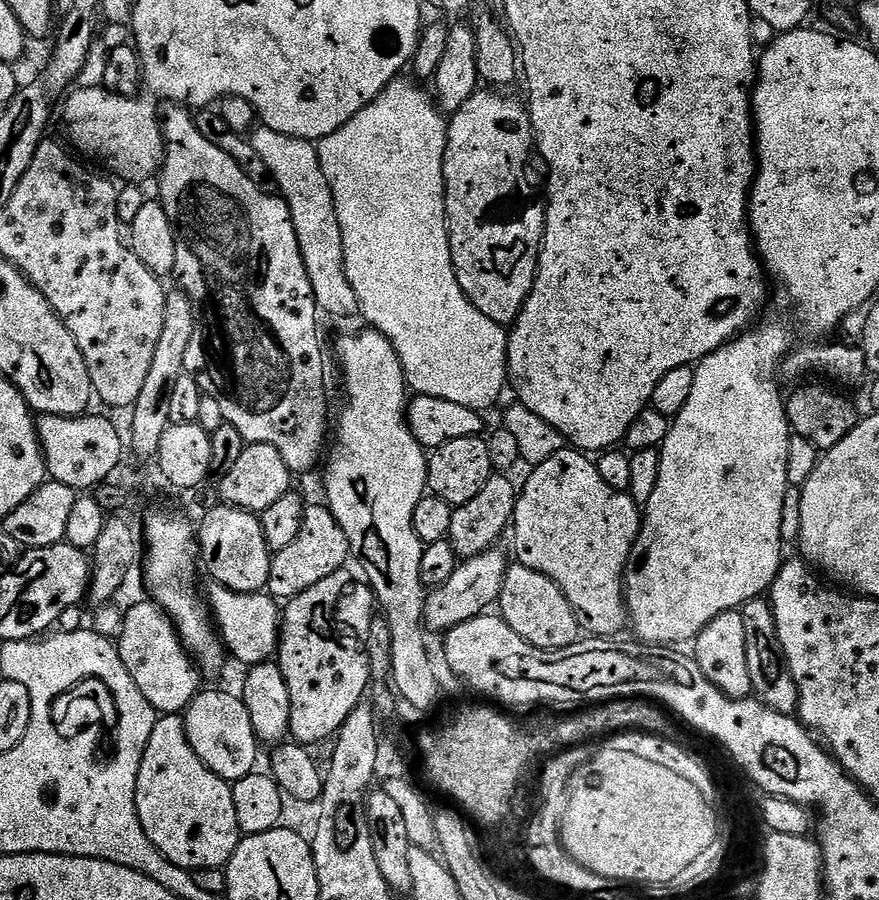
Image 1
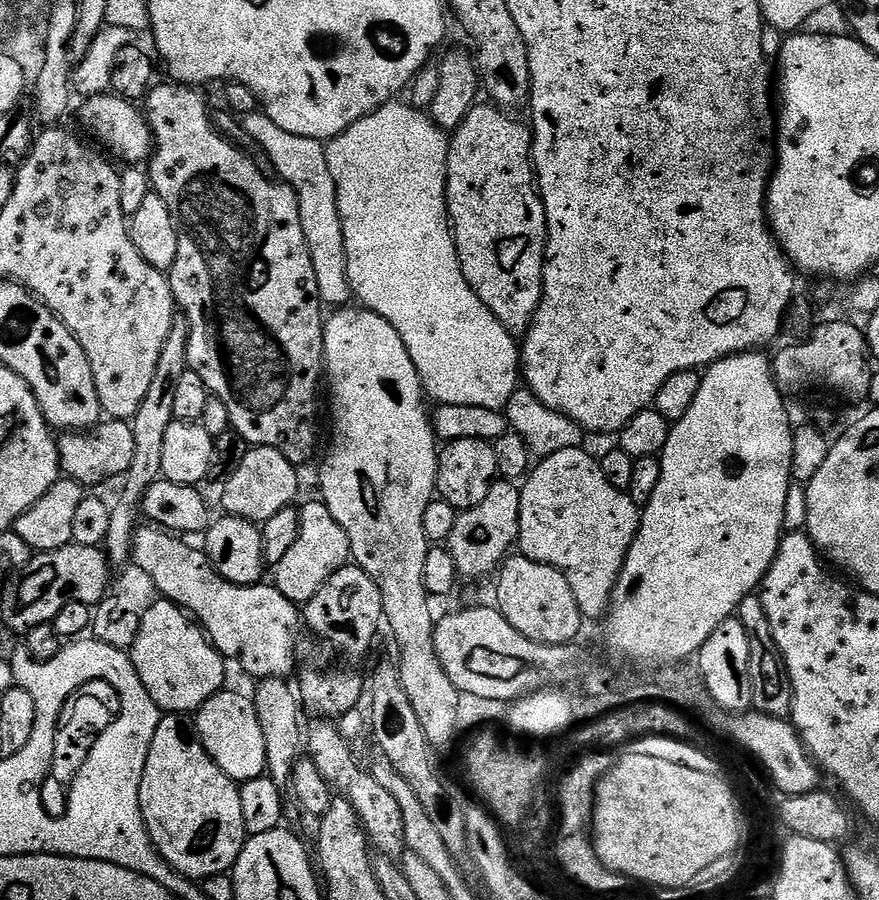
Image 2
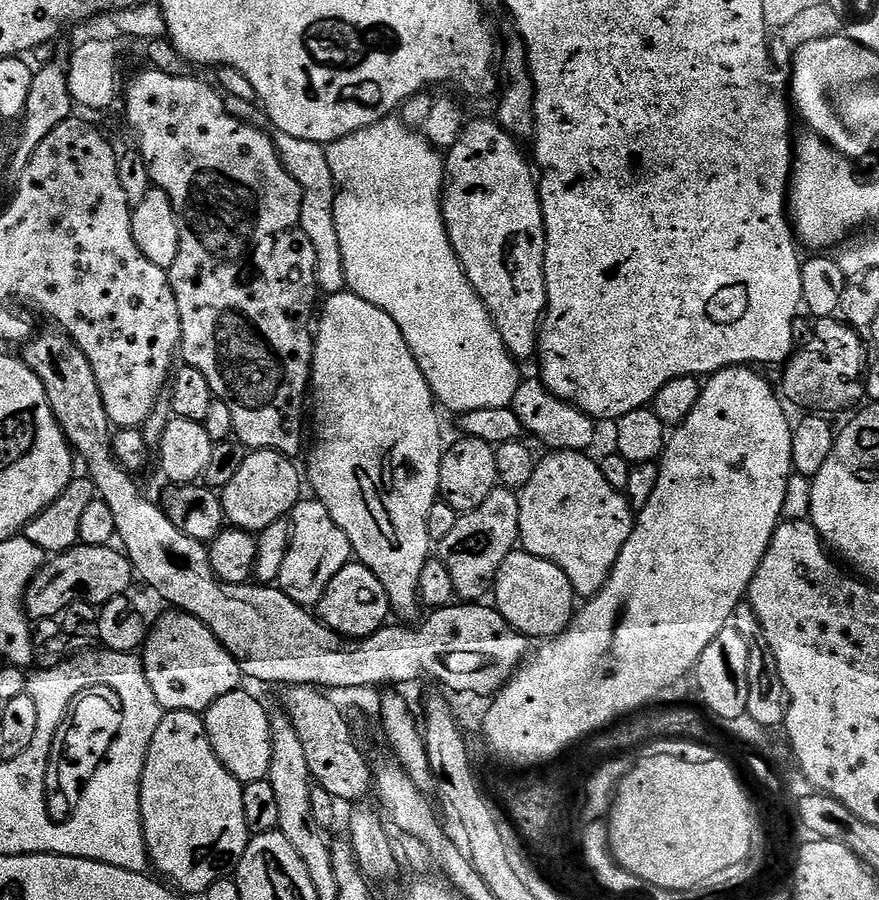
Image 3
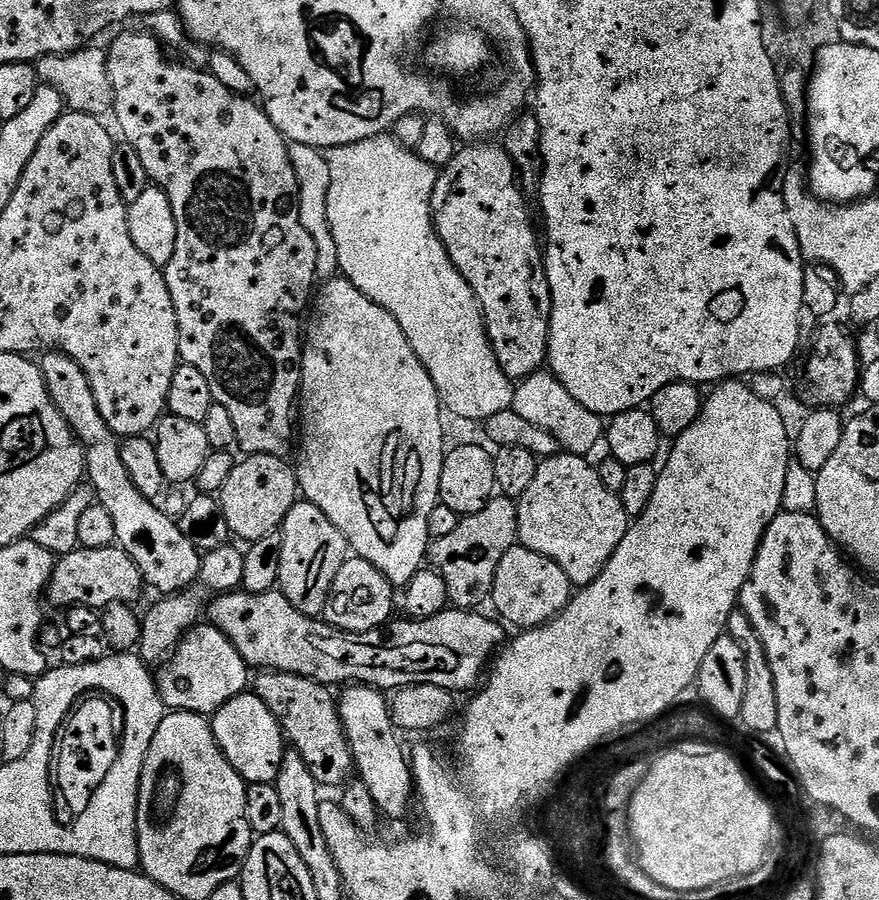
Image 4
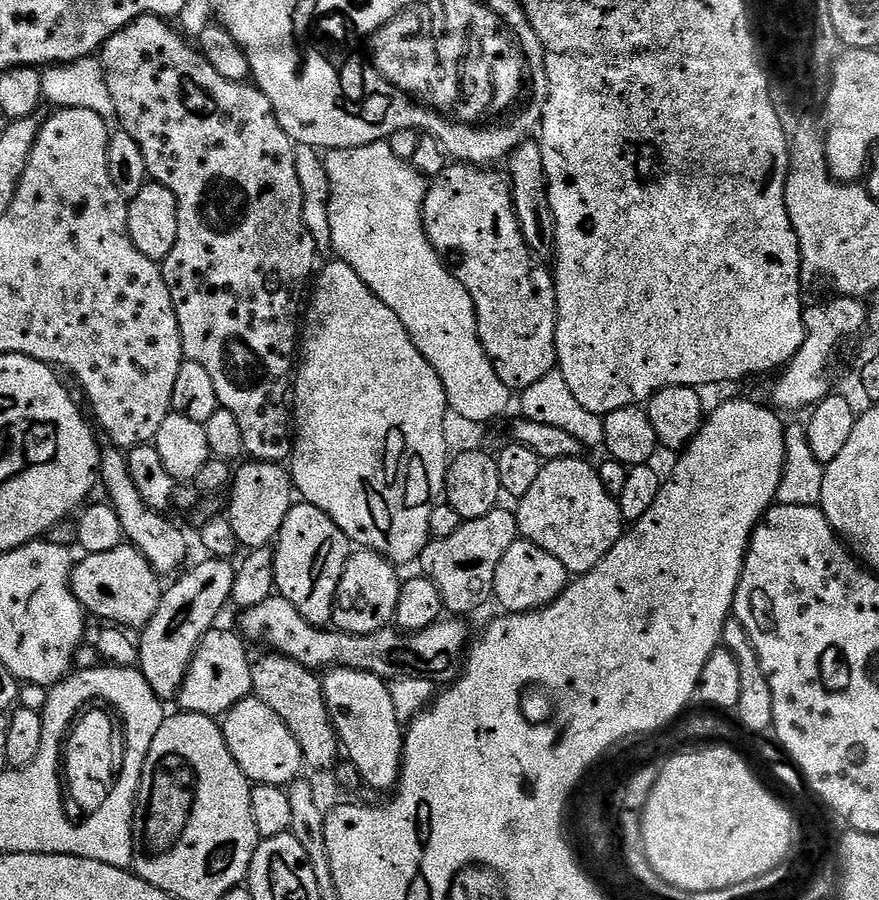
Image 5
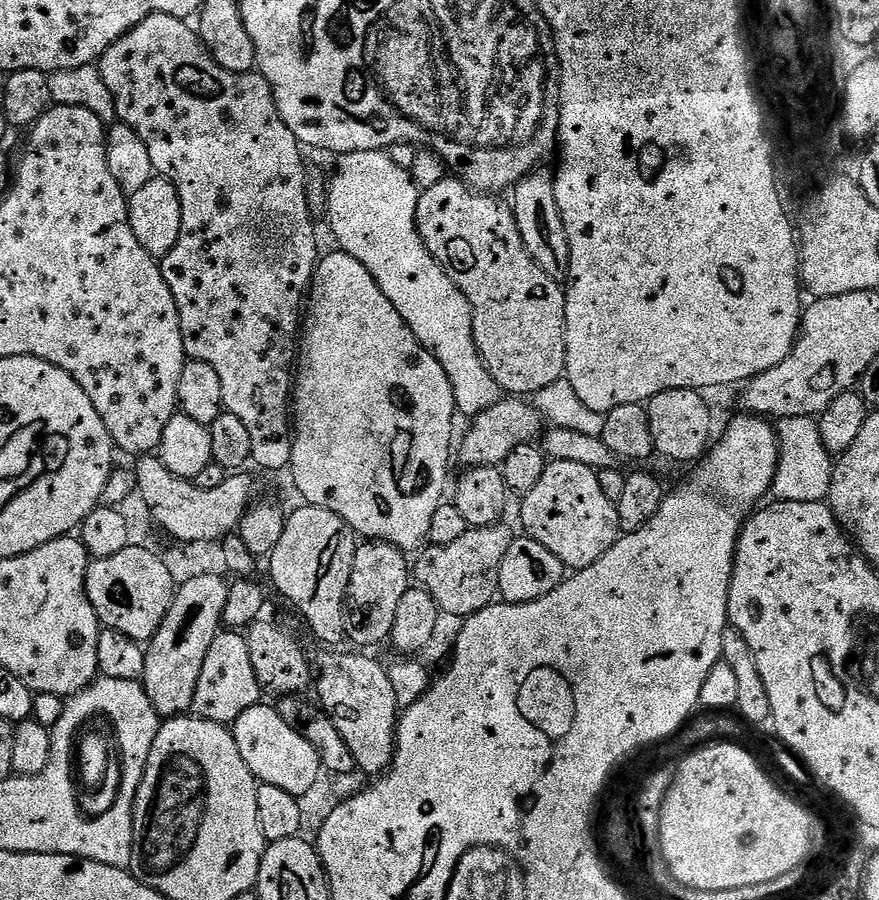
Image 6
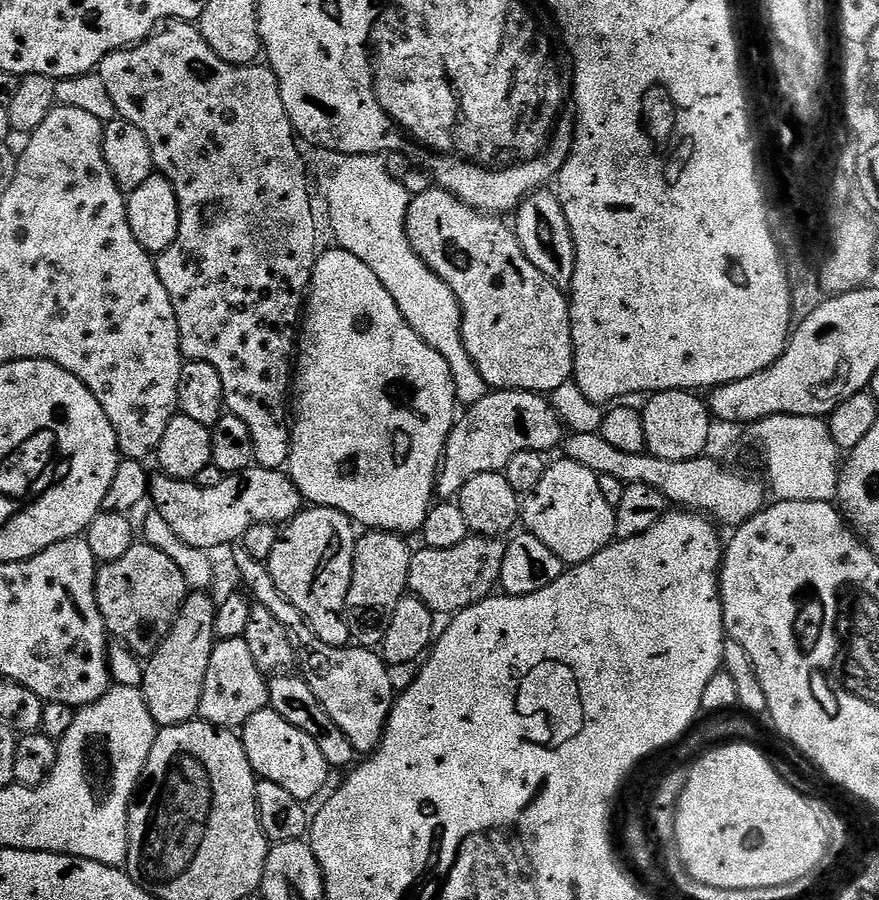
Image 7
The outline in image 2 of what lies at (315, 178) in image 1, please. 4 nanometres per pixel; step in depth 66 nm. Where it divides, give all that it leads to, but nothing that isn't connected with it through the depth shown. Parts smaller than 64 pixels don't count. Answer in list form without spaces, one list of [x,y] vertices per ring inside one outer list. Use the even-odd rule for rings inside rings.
[[[263,110],[243,113],[244,132],[268,155],[272,163],[271,171],[283,183],[288,184],[296,192],[298,210],[302,218],[302,234],[306,234],[306,246],[310,250],[310,262],[314,262],[314,282],[318,282],[318,294],[325,305],[344,306],[353,299],[350,278],[348,277],[348,263],[346,262],[346,242],[342,234],[342,218],[338,214],[338,194],[334,174],[330,174],[330,162],[326,162],[326,147],[314,138],[302,138],[302,134],[290,134],[290,130],[282,130],[274,118],[267,116]]]

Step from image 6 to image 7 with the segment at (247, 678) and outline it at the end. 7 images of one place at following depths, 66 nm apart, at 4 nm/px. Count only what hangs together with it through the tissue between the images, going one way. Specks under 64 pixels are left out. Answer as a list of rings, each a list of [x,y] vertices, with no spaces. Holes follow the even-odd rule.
[[[242,638],[220,640],[212,645],[210,666],[206,666],[206,678],[202,682],[202,698],[200,699],[199,719],[213,724],[215,728],[231,728],[239,730],[244,727],[250,714],[258,714],[258,710],[269,707],[268,683],[265,673],[258,670],[254,657],[250,655],[250,646]]]

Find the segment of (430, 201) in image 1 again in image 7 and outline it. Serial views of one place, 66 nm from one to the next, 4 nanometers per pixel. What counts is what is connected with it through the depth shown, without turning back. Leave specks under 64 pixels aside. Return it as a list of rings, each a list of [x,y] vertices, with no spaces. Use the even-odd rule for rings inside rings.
[[[346,156],[339,161],[341,164],[337,166],[336,173],[332,176],[332,185],[328,188],[328,220],[332,223],[333,234],[336,235],[335,243],[354,254],[354,258],[362,258],[362,262],[366,262],[366,266],[370,266],[370,270],[378,274],[378,282],[386,286],[390,298],[394,298],[398,310],[402,310],[402,318],[406,318],[412,329],[431,348],[438,350],[442,358],[446,358],[446,366],[450,366],[450,374],[454,378],[457,401],[464,406],[482,402],[490,389],[482,374],[478,374],[470,354],[466,354],[460,329],[464,321],[460,303],[456,301],[450,286],[446,286],[446,282],[442,282],[442,278],[438,278],[438,274],[434,274],[434,270],[430,270],[430,266],[426,266],[426,262],[422,262],[422,258],[412,249],[412,243],[408,241],[406,234],[406,214],[410,197],[403,183],[388,173],[388,168],[382,161],[380,156]]]

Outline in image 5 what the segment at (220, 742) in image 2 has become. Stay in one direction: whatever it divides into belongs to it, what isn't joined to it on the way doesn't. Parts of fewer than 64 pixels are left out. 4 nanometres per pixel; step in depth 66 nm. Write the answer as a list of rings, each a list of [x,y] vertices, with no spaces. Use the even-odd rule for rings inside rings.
[[[255,695],[248,696],[224,713],[222,727],[226,746],[230,746],[230,754],[234,754],[234,762],[242,766],[253,785],[269,784],[284,788],[301,779],[303,772],[300,771],[306,768],[302,746],[298,746],[286,722],[282,722],[266,702],[257,700]]]

